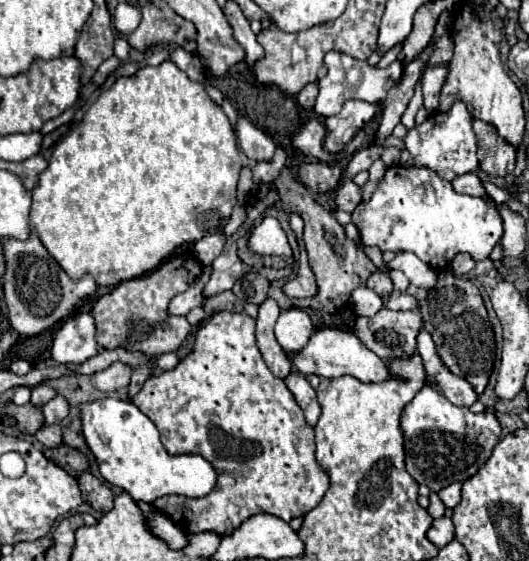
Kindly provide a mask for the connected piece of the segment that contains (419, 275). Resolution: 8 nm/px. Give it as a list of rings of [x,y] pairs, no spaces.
[[[402,252],[398,254],[392,262],[386,262],[388,268],[398,268],[406,274],[406,278],[420,286],[420,288],[434,288],[436,284],[436,272],[432,272],[422,260],[418,260],[418,256],[414,256],[412,252]]]

